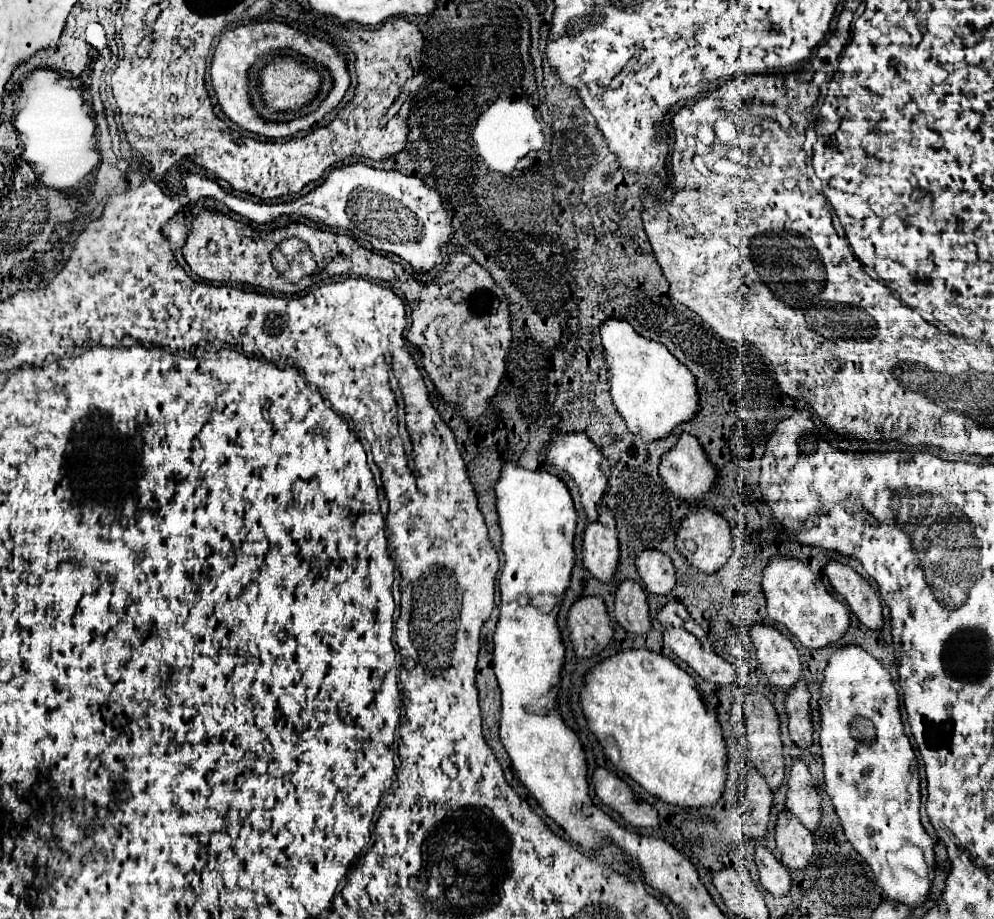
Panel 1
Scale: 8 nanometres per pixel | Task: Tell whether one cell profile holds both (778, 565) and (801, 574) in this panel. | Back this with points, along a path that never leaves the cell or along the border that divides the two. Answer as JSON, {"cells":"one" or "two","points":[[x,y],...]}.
{"cells":"one","points":[[790,572]]}

